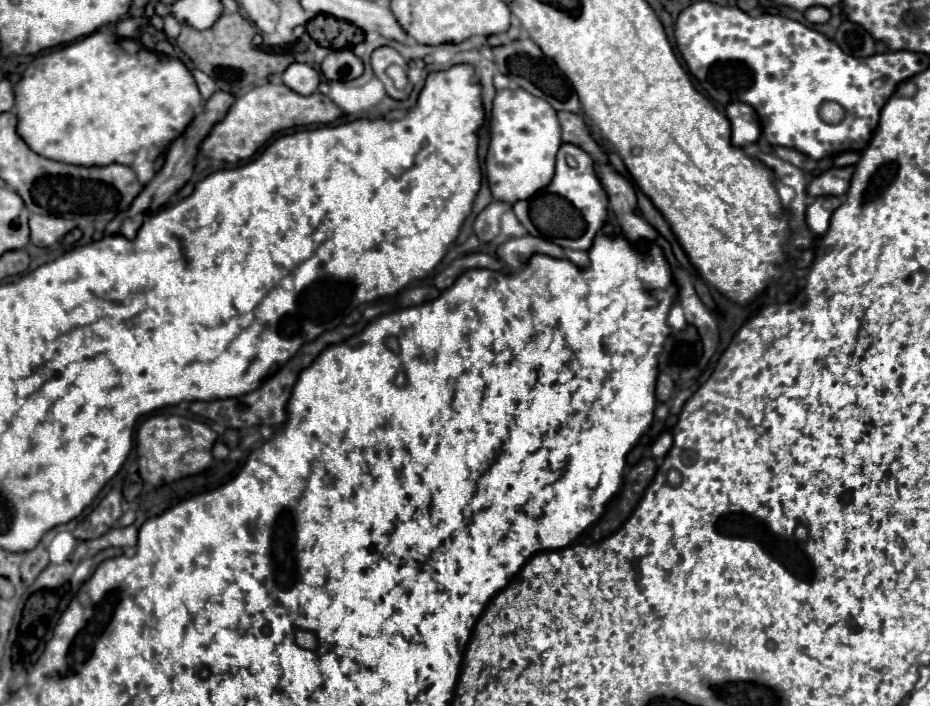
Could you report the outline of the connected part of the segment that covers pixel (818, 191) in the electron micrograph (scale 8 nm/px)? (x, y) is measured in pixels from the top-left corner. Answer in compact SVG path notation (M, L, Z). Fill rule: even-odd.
M853 166L831 168L809 182L807 194L809 196L843 196L849 190L851 176L853 176Z

